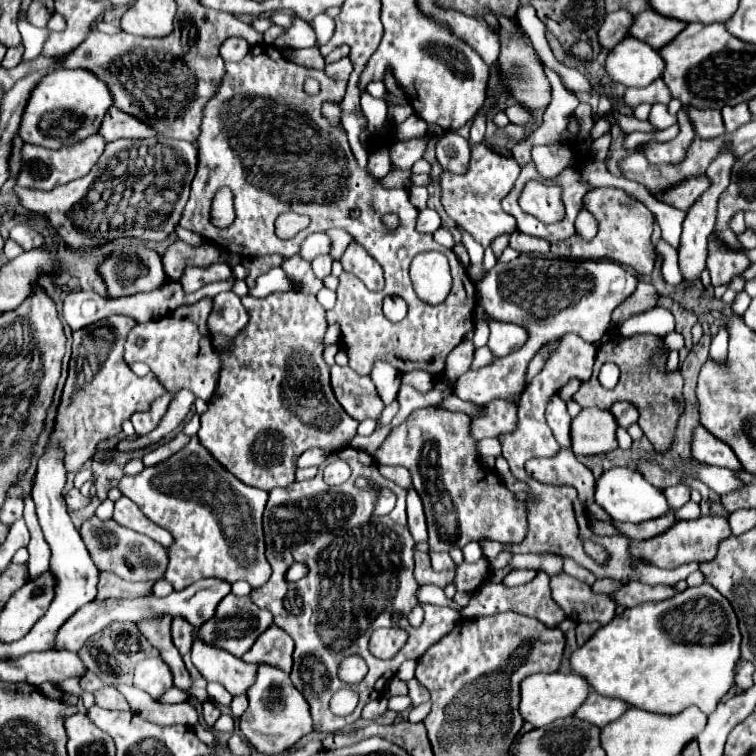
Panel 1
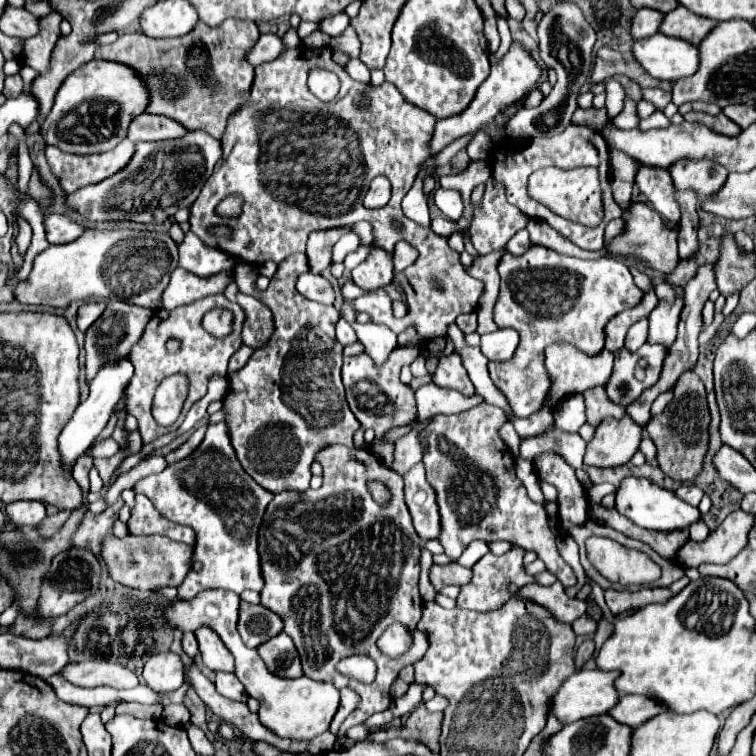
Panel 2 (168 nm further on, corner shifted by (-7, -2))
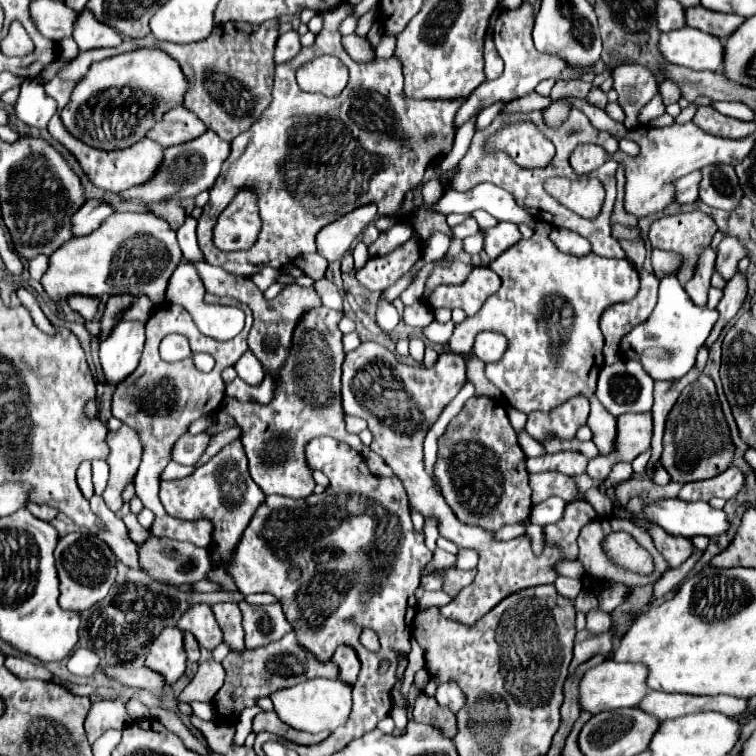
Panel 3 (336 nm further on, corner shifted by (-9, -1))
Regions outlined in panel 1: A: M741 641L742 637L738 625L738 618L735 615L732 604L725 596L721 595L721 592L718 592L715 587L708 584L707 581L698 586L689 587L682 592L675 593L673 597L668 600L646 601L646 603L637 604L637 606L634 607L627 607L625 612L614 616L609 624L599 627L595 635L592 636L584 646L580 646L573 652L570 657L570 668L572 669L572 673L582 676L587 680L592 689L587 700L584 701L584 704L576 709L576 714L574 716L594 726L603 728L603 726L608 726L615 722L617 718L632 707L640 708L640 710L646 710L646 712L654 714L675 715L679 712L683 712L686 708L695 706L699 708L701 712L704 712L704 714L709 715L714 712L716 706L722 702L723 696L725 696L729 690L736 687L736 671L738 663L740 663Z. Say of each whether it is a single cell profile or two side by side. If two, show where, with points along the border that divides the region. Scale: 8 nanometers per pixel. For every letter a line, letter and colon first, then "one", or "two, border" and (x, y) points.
A: two, border (592, 691), (622, 699), (632, 706)

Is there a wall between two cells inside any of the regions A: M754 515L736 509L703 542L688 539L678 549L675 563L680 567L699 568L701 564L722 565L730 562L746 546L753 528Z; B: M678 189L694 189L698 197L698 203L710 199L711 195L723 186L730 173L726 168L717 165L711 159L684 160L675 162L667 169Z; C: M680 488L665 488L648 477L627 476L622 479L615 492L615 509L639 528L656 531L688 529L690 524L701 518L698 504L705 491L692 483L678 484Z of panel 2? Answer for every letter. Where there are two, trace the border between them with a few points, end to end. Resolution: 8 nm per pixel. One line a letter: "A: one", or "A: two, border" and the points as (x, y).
A: one
B: one
C: two, border (674, 489), (674, 492), (679, 497), (696, 507)

